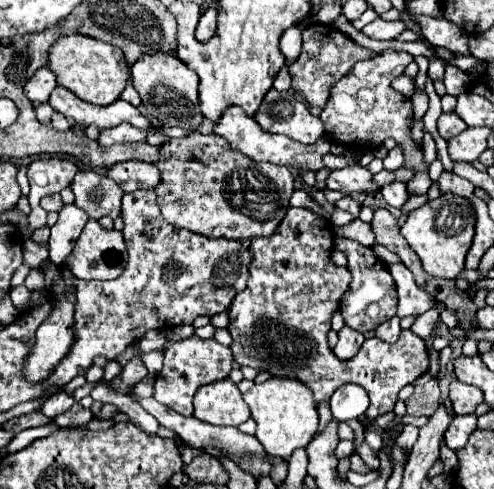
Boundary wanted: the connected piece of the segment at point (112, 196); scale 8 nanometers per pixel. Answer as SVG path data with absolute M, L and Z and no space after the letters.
M77 172L71 190L75 194L75 206L89 212L91 218L103 216L117 218L121 214L123 188L107 176L97 172Z

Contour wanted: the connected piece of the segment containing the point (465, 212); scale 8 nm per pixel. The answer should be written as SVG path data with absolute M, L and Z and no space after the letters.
M451 192L441 194L437 200L429 200L425 206L413 210L407 216L401 236L421 258L425 272L453 280L465 268L465 254L471 248L471 240L475 236L475 210L463 196L455 196Z

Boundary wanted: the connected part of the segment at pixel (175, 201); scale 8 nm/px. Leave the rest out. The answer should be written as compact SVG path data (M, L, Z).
M199 130L191 132L185 138L173 138L161 148L157 168L161 172L161 182L155 188L157 202L161 206L163 218L191 232L203 234L207 238L231 238L231 240L249 240L255 236L271 236L289 210L289 198L293 194L293 174L287 168L273 164L257 164L239 150L233 150L229 142L213 132L201 134Z

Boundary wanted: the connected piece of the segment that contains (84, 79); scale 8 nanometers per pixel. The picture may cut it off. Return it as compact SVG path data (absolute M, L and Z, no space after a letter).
M81 34L65 36L57 40L57 44L53 44L53 48L49 50L49 68L53 68L53 72L57 74L59 86L71 90L81 100L99 106L107 106L119 100L121 92L131 80L131 70L125 62L121 48L99 40L89 40Z

